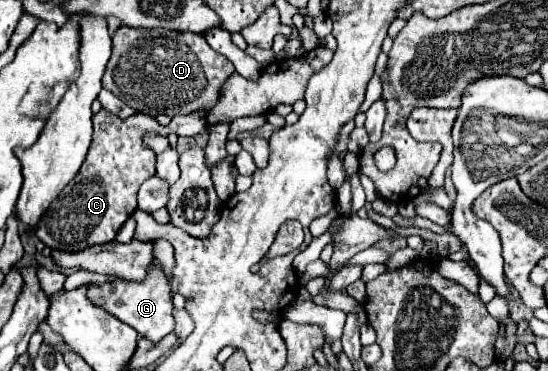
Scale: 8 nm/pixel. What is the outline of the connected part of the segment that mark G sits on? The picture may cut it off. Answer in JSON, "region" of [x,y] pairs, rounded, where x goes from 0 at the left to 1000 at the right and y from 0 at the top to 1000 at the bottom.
{"region":[[[288,714],[274,725],[274,747],[266,757],[234,757],[234,752],[212,752],[190,768],[161,763],[161,801],[168,811],[182,811],[193,838],[201,838],[219,865],[245,881],[259,908],[266,908],[277,925],[288,925],[318,887],[318,854],[314,854],[314,801],[310,801],[310,757],[296,736]]]}

